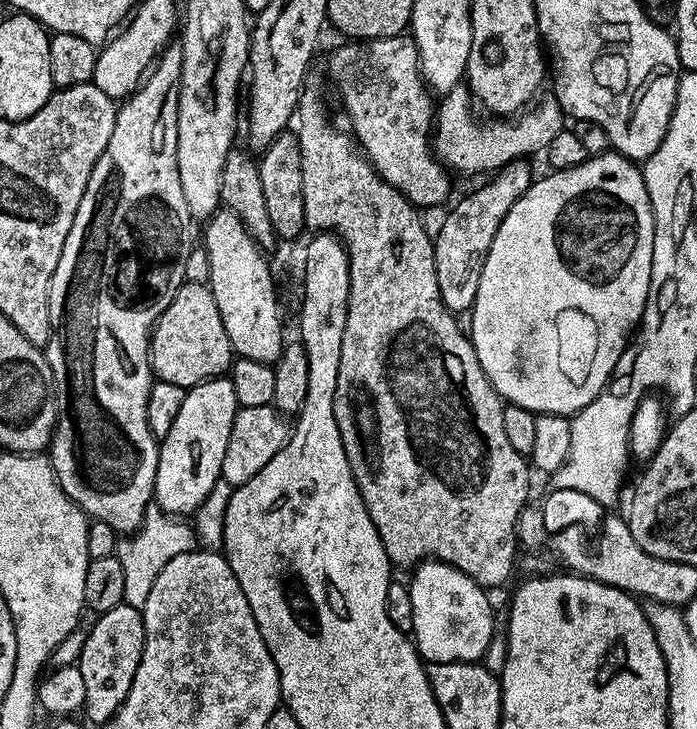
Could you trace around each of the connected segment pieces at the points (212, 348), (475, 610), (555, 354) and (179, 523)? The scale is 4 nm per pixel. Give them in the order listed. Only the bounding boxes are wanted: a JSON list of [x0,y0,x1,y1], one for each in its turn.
[[150,282,234,390],[407,560,492,664],[470,150,654,417],[115,503,198,609]]

